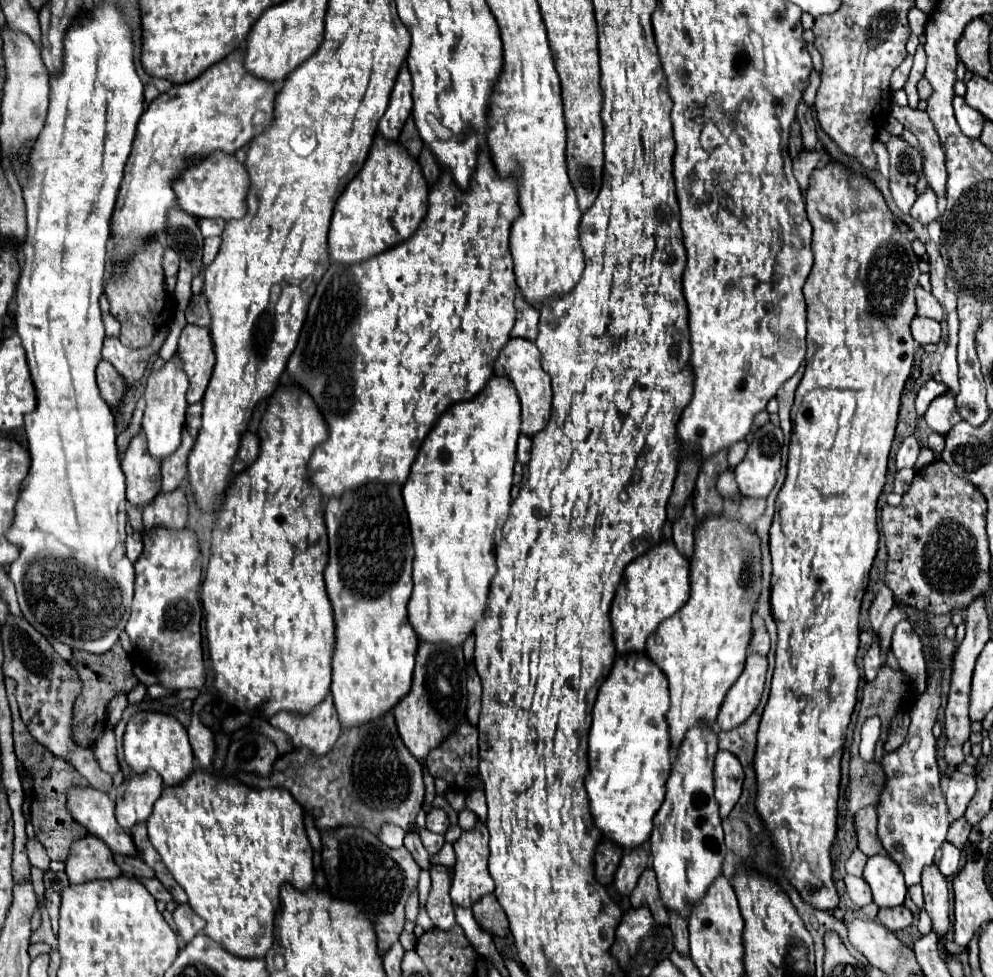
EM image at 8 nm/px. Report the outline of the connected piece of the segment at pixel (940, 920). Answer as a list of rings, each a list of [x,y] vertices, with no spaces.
[[[936,862],[924,868],[924,878],[920,884],[924,888],[924,908],[932,918],[932,928],[938,936],[944,936],[948,930],[948,884]]]

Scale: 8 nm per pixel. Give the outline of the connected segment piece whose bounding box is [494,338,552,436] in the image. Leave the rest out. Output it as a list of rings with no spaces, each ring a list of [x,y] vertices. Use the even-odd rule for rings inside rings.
[[[510,338],[504,350],[500,352],[500,358],[494,364],[494,374],[508,378],[518,392],[518,398],[522,404],[522,432],[528,436],[534,436],[536,432],[540,432],[550,418],[552,388],[550,388],[550,376],[542,370],[540,350],[536,348],[536,344],[526,338]]]

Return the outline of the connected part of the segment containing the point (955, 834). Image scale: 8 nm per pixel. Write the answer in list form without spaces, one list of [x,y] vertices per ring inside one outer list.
[[[960,818],[960,820],[952,822],[946,840],[948,840],[950,844],[954,844],[954,846],[958,846],[958,848],[962,850],[964,844],[968,842],[968,834],[970,834],[970,824],[968,824],[964,818]]]

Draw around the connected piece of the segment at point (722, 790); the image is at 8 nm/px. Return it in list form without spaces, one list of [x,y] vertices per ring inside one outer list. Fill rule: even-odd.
[[[718,752],[714,762],[714,788],[716,788],[716,802],[720,806],[720,818],[726,818],[740,798],[744,782],[744,772],[738,758],[730,752]]]

